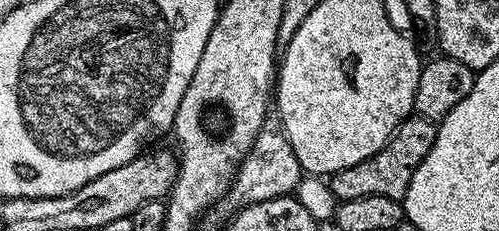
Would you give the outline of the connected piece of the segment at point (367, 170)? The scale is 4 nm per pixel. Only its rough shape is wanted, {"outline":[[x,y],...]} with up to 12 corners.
{"outline":[[411,115],[368,159],[329,174],[339,201],[401,201],[438,126]]}

